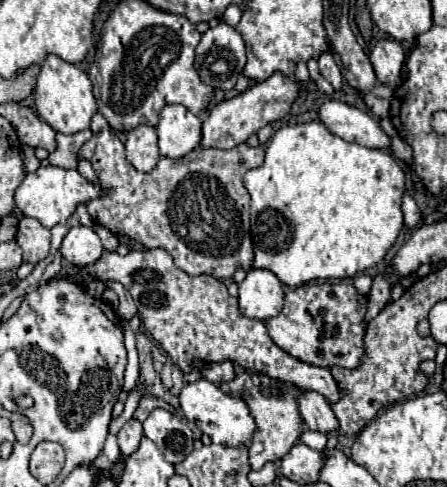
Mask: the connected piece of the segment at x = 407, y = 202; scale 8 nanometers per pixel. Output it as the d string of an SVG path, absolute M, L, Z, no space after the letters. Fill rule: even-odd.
M404 192L404 198L402 198L402 212L404 212L404 224L408 228L416 226L416 222L420 220L420 214L418 214L418 206L414 198L408 192Z

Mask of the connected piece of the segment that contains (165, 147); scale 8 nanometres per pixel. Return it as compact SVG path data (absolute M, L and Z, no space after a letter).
M180 104L164 106L160 110L160 122L156 126L160 154L168 158L186 156L200 144L202 138L200 128L202 128L200 118L186 110L184 106Z

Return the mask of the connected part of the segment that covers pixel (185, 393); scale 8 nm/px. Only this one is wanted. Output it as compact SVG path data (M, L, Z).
M204 378L192 384L186 384L180 392L180 408L186 420L194 422L204 434L208 434L214 444L226 444L226 446L250 444L252 432L254 432L254 420L246 410L246 402L242 402L242 398L232 398L224 394L216 384Z

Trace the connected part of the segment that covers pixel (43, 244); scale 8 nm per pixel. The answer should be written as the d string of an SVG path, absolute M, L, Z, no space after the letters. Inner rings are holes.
M20 218L16 242L24 252L26 262L40 262L50 250L50 230L44 228L36 218Z

